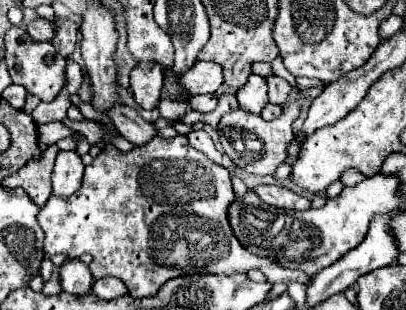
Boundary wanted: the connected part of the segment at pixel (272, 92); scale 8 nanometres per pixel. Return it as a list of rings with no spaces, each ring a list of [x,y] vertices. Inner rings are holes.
[[[269,75],[267,77],[267,87],[269,87],[269,103],[283,103],[287,93],[291,91],[291,85],[283,79],[283,77],[277,77],[277,75]]]

